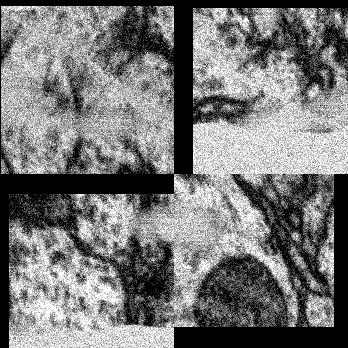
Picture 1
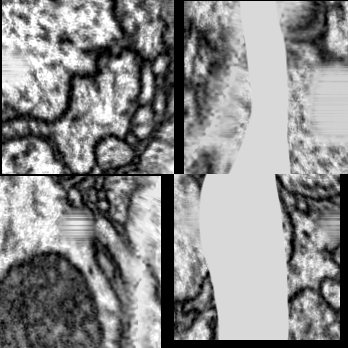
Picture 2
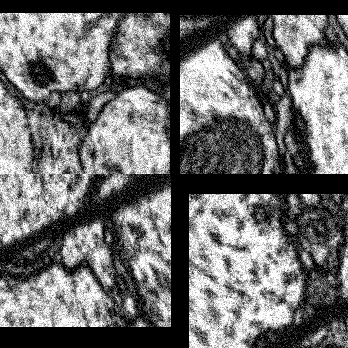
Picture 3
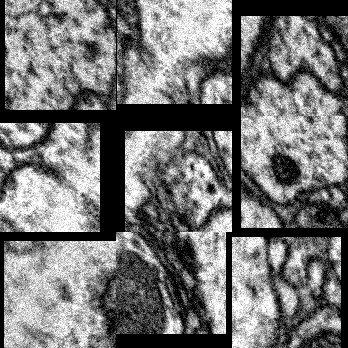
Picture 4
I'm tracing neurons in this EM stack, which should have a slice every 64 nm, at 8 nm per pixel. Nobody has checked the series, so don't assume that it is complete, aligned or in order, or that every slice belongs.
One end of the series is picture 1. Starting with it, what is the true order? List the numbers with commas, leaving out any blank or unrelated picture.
1, 2, 3, 4

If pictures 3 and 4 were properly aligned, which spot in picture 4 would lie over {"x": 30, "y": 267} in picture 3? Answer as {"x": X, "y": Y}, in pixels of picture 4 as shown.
{"x": 224, "y": 43}

